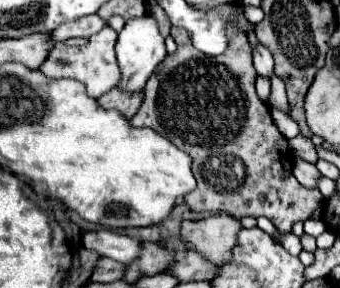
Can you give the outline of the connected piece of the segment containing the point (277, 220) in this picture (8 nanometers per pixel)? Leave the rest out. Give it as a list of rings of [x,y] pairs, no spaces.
[[[235,26],[229,30],[229,48],[225,54],[209,58],[191,46],[191,40],[185,30],[171,28],[171,36],[177,42],[177,52],[167,56],[157,72],[145,84],[145,98],[139,112],[129,120],[135,128],[153,128],[157,134],[165,136],[177,148],[187,152],[193,158],[191,170],[197,178],[197,188],[185,194],[183,202],[195,212],[227,212],[233,218],[241,216],[265,216],[269,218],[279,232],[291,232],[291,226],[297,220],[307,220],[313,210],[323,204],[319,190],[309,190],[297,182],[291,172],[293,152],[287,146],[287,138],[277,130],[271,120],[269,106],[263,104],[255,94],[257,72],[251,62],[251,46],[247,34],[239,32]]]

